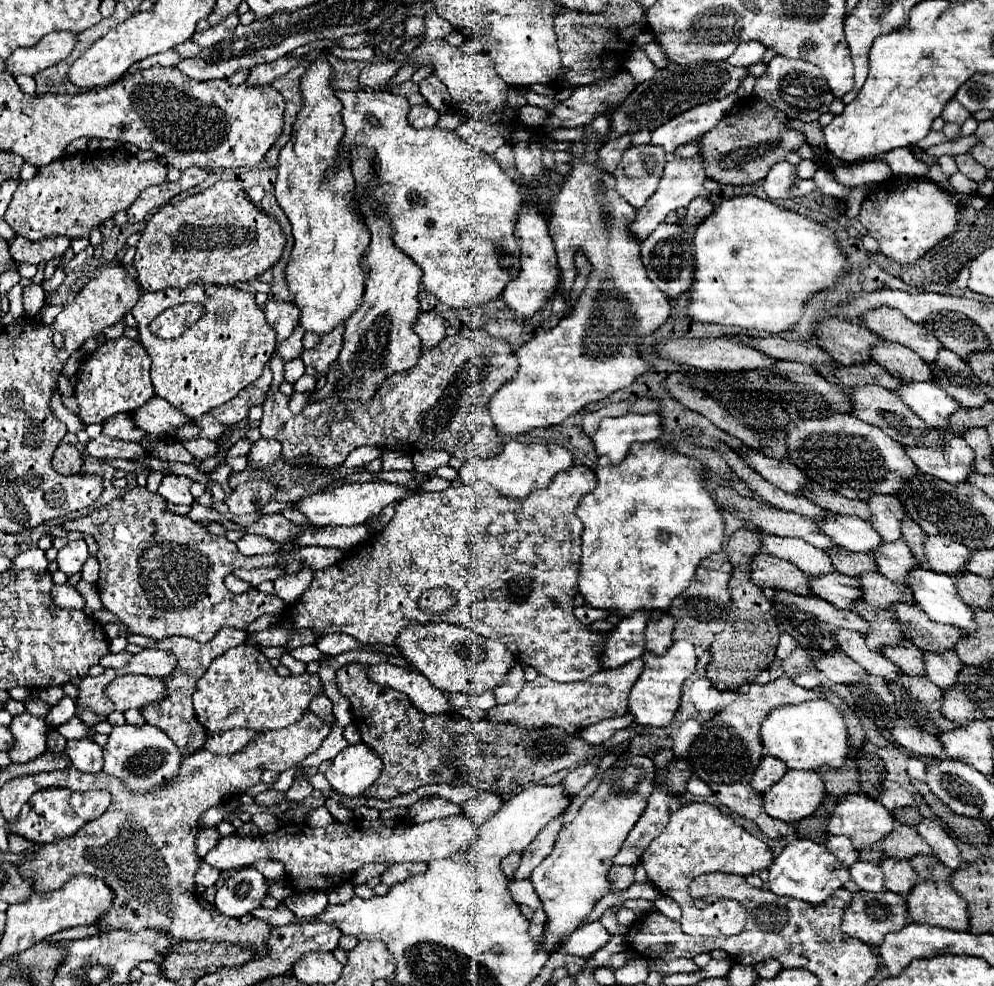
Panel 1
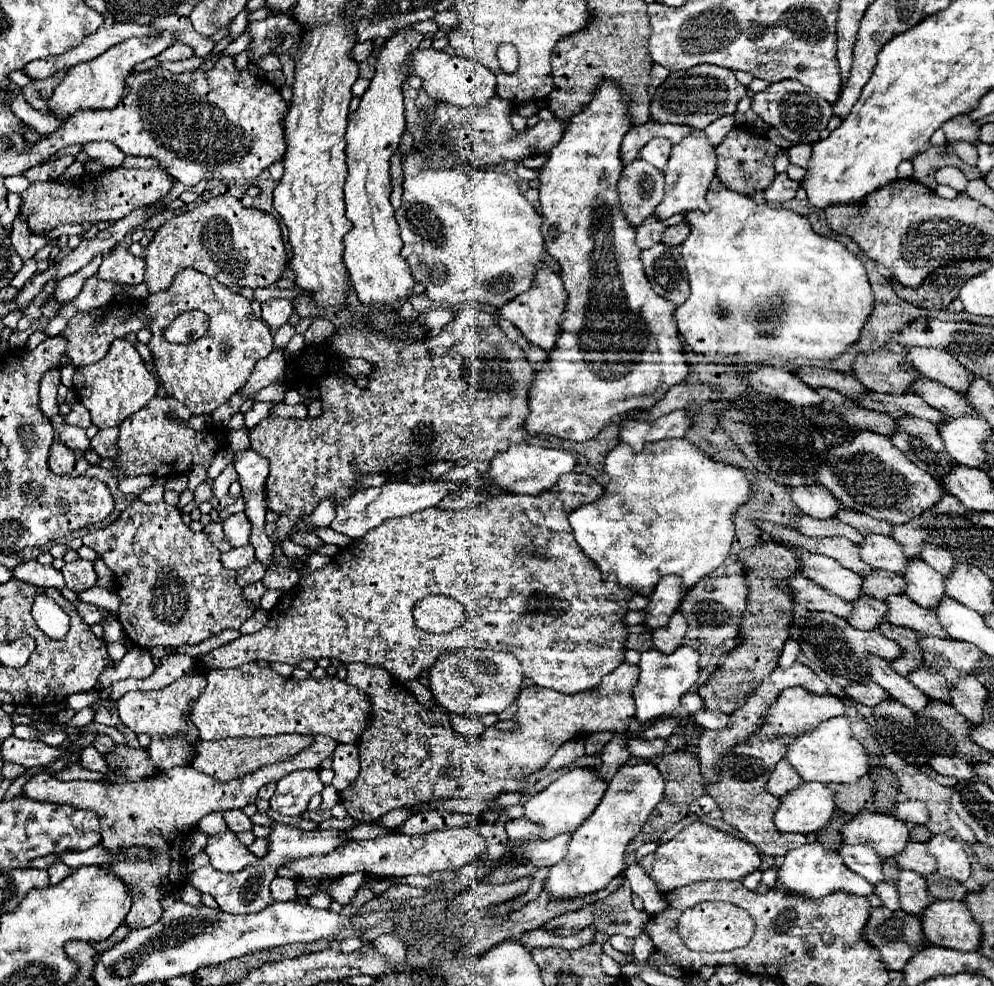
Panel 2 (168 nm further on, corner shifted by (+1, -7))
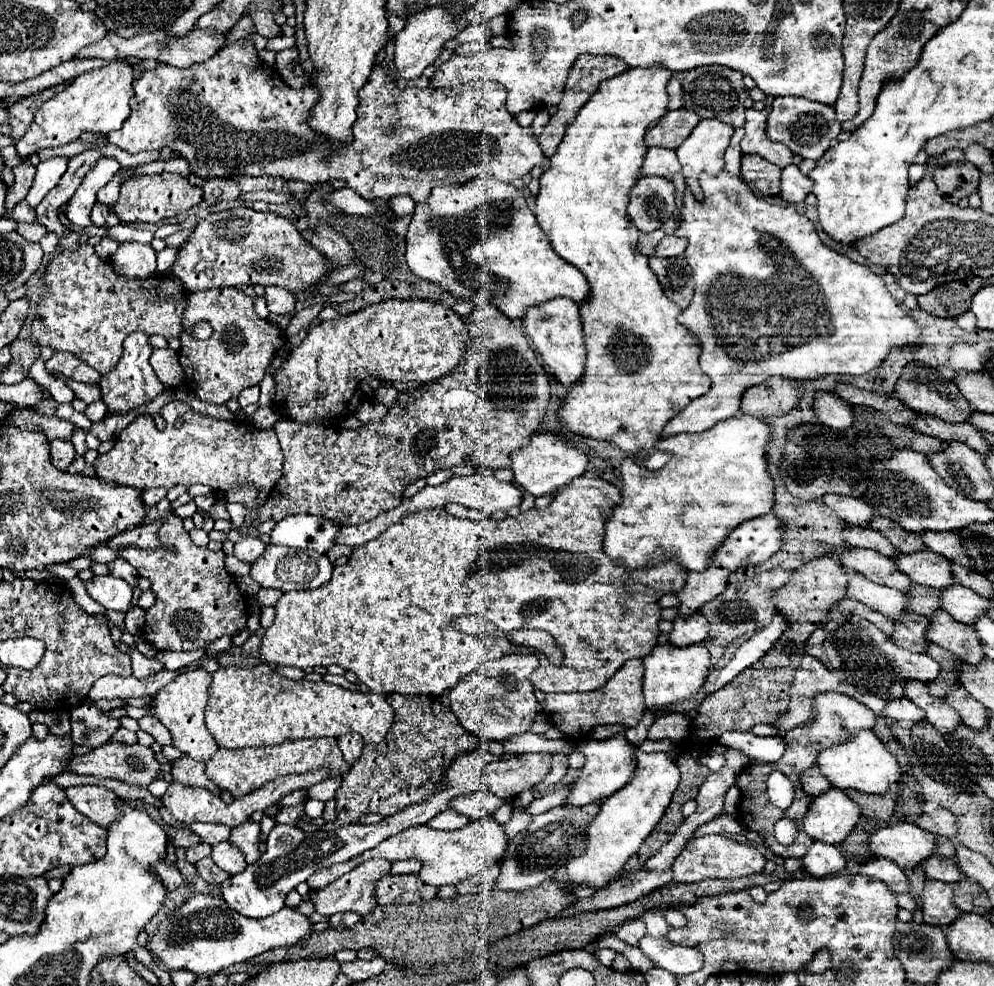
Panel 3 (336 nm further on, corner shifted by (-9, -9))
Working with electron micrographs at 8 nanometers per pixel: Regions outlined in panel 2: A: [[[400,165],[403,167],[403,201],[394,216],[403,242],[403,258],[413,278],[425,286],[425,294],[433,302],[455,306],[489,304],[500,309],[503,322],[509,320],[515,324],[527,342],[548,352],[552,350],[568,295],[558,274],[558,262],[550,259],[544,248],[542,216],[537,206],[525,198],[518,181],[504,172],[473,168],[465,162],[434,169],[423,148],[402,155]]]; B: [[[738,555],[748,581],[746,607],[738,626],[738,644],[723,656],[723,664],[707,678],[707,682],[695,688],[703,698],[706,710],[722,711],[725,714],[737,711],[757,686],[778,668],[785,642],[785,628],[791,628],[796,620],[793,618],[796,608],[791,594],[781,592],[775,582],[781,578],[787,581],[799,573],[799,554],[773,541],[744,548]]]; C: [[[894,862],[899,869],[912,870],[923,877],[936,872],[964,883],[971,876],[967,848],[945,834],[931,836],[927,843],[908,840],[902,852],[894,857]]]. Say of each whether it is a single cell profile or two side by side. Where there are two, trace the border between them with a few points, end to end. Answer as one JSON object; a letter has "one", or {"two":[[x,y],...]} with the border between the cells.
{"A":{"two":[[557,272],[546,263],[540,262],[536,266],[531,286],[499,308]]},"B":"one","C":{"two":[[925,843],[924,845],[935,858],[936,871]]}}

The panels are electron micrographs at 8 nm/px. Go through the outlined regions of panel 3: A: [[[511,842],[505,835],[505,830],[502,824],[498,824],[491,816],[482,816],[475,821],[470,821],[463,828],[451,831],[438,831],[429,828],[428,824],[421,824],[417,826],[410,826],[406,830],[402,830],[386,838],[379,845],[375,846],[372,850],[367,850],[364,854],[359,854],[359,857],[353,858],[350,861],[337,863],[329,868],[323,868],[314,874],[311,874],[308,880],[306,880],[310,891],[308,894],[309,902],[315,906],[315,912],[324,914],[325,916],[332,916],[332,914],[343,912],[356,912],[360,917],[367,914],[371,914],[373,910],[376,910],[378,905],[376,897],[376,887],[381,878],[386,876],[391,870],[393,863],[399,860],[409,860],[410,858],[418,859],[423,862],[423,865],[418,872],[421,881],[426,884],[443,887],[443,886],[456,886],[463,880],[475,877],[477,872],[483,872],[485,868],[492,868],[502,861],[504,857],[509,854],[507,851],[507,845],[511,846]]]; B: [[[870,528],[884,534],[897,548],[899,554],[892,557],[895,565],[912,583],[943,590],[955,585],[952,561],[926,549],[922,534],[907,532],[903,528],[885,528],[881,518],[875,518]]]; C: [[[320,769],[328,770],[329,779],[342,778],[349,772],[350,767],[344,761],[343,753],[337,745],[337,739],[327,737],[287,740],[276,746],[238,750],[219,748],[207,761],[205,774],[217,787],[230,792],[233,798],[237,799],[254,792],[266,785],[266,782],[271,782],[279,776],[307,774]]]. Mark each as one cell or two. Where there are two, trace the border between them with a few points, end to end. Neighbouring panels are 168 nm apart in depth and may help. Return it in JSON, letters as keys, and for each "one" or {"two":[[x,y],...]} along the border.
{"A":{"two":[[392,863],[383,857],[372,857],[359,863],[353,869],[323,887],[311,890]]},"B":{"two":[[926,549],[910,553],[899,553]]},"C":"one"}

